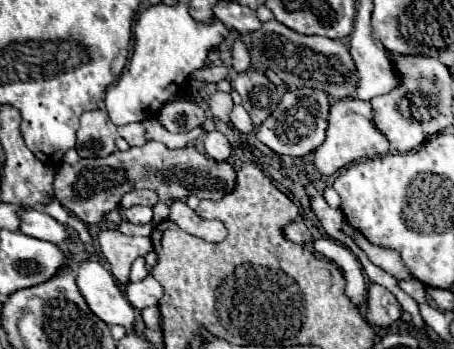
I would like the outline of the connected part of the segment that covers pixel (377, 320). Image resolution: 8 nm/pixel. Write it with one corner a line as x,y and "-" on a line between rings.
370,283
368,285
368,313
366,319
372,325
378,327
388,327
390,323
398,321
402,315
402,307
398,299
384,287

